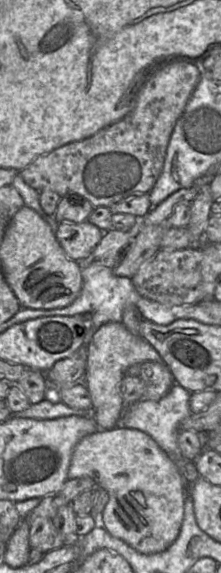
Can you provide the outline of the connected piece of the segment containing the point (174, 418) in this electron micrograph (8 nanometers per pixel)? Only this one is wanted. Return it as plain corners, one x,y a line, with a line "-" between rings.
175,383
168,393
159,400
140,400
127,405
118,425
136,429
150,435
169,458
177,464
186,483
194,483
201,477
195,462
187,460
182,456
177,443
180,433
179,424
191,414
190,397
190,391

